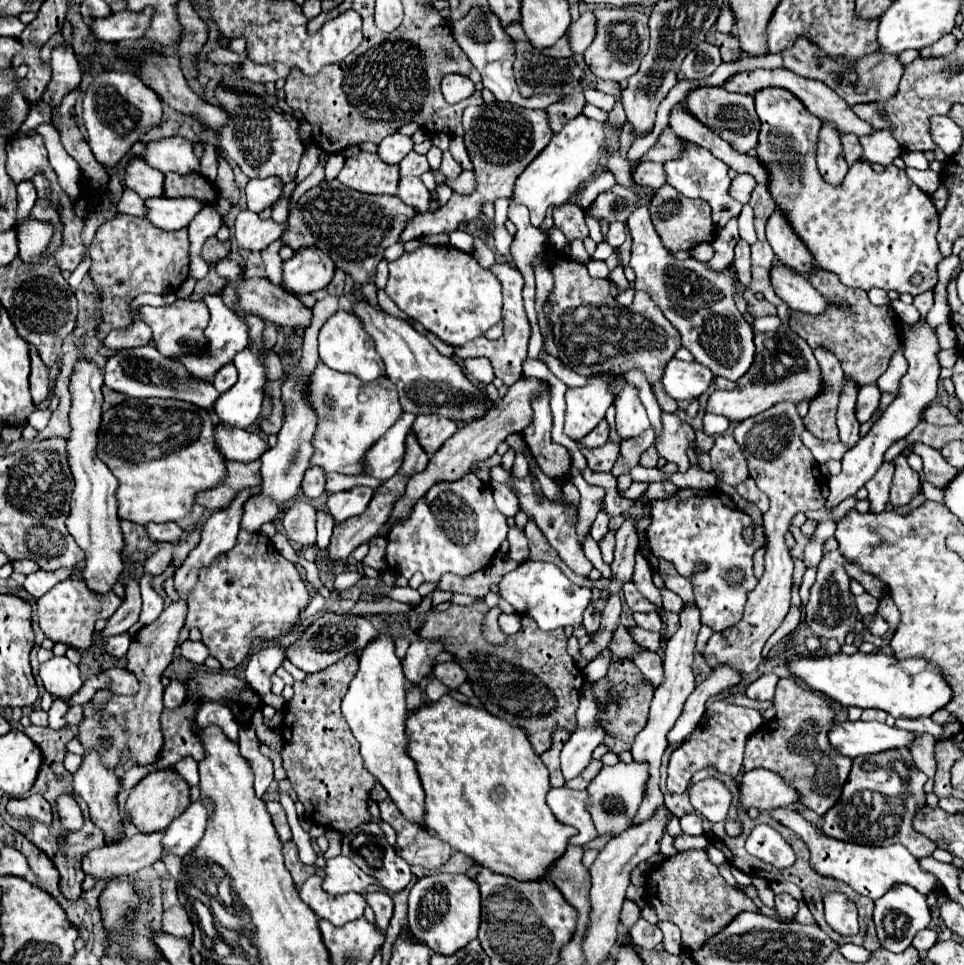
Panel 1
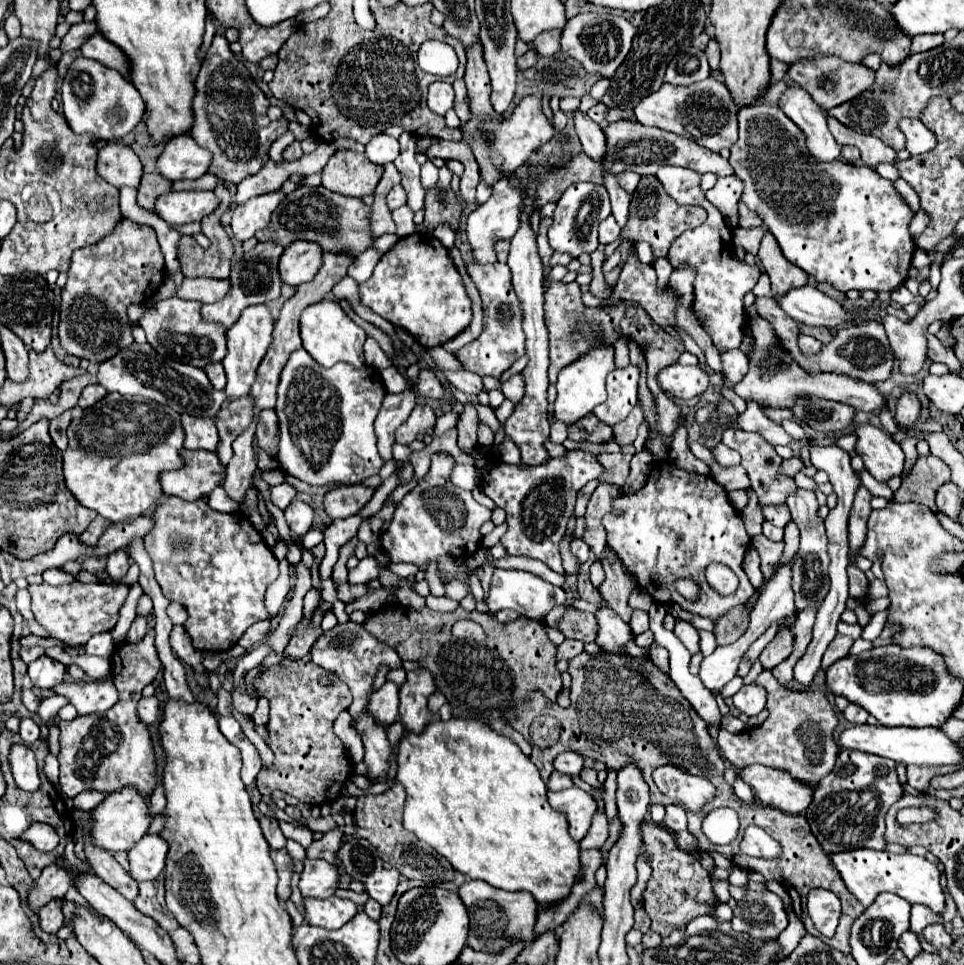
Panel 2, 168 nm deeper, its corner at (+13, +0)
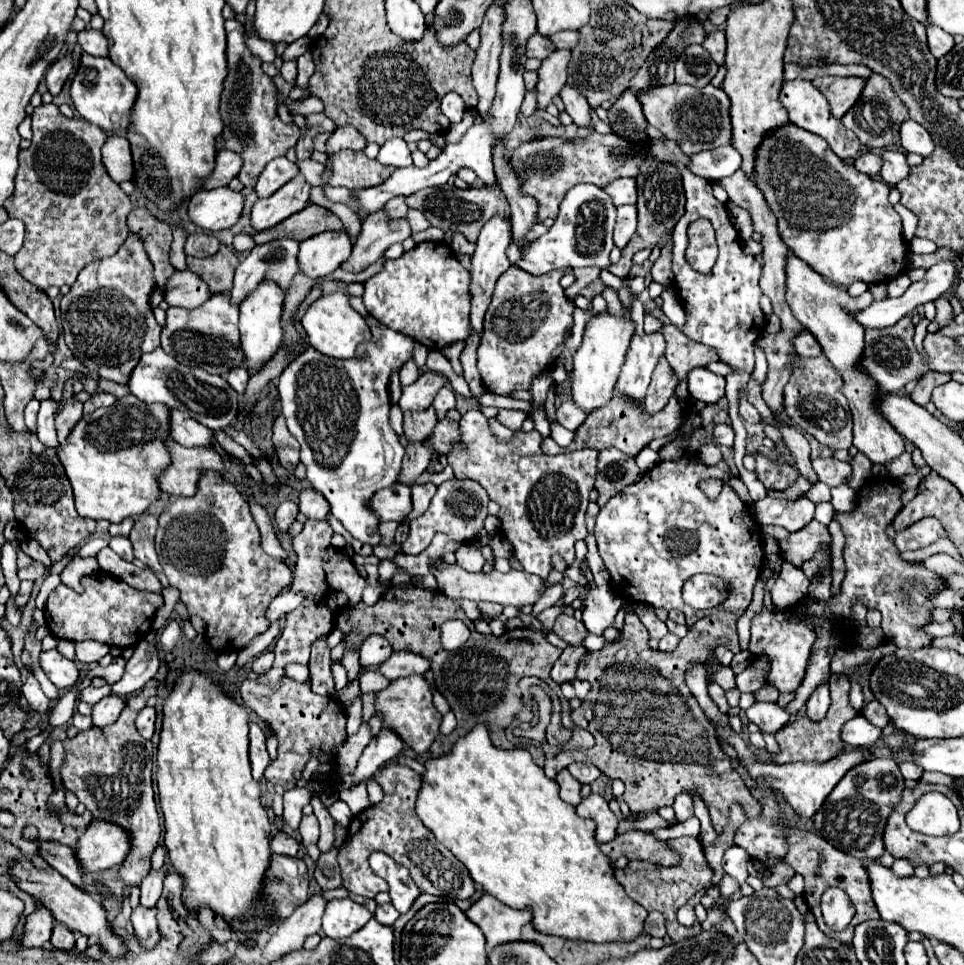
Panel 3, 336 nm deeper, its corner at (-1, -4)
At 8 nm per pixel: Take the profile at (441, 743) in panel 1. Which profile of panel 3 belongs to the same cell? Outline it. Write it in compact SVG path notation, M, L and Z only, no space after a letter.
M476 725L468 735L460 737L460 741L456 741L456 745L448 753L440 755L440 757L426 759L424 767L426 767L426 771L422 773L422 787L420 787L418 801L416 801L416 813L422 819L422 823L434 833L434 837L444 847L448 847L456 855L456 859L460 859L466 865L466 869L470 871L470 877L476 883L480 883L486 893L494 895L498 901L502 901L502 903L506 903L508 907L514 907L514 909L532 907L534 909L532 923L534 923L536 931L546 933L546 935L560 935L560 937L566 937L566 939L584 939L584 941L594 941L594 943L608 943L608 941L618 941L618 939L632 941L636 935L642 933L642 923L644 923L648 911L640 903L632 901L623 890L622 885L618 881L614 881L610 861L600 851L600 847L594 839L594 827L596 827L594 821L578 817L576 811L574 811L574 805L568 805L566 801L560 799L558 783L544 775L544 769L534 763L528 749L500 749L500 747L494 747L490 737L488 737L486 727Z

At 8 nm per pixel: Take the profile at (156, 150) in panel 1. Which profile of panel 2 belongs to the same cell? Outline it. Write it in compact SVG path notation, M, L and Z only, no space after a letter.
M180 135L166 143L162 155L156 161L156 167L160 175L164 175L166 179L178 181L202 177L204 173L208 173L210 163L212 163L210 151L194 143L190 135Z

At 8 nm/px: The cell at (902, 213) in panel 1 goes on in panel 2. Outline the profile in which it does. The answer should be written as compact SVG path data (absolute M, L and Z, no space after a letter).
M754 105L754 107L742 107L738 111L738 141L734 143L734 147L730 149L730 165L732 169L736 171L736 175L744 181L744 193L742 193L742 203L754 211L762 221L764 225L768 227L768 231L776 237L780 249L782 249L782 255L798 265L800 269L804 269L810 277L814 277L818 283L830 283L834 289L846 293L850 289L856 289L856 291L866 291L866 289L872 289L872 291L894 291L896 287L900 287L900 283L906 281L906 275L908 275L908 269L912 265L912 255L914 255L914 241L908 233L908 225L912 221L912 211L908 209L908 205L900 199L898 191L894 189L892 181L880 177L876 171L872 171L870 167L860 167L860 165L852 165L852 163L846 163L846 161L836 161L836 167L820 167L820 161L814 159L806 147L806 135L802 135L802 131L798 129L796 123L792 123L778 107L770 107L770 105Z

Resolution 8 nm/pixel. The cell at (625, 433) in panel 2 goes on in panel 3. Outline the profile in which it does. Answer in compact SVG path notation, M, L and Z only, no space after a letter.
M660 359L660 363L656 365L656 371L652 373L652 381L648 385L648 395L644 401L644 413L646 415L658 413L668 403L668 399L672 397L676 385L678 383L676 383L676 379L672 379L672 369L668 367L668 361Z

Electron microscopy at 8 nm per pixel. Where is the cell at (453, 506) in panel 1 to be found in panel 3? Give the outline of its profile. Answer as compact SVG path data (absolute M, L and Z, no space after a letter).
M452 479L438 485L438 491L426 509L424 515L410 521L410 535L402 543L404 553L418 555L430 545L430 537L434 537L434 531L444 531L452 541L470 541L476 539L476 535L484 529L484 519L488 517L488 493L480 483L472 479Z

